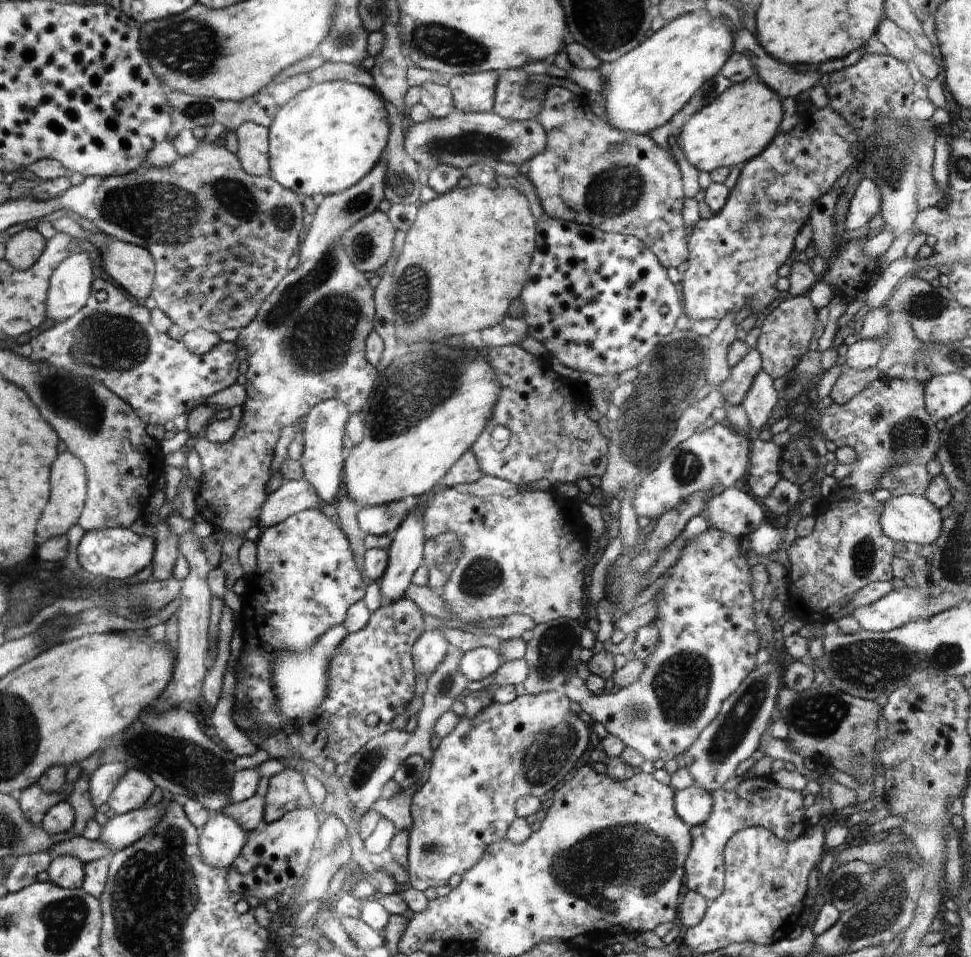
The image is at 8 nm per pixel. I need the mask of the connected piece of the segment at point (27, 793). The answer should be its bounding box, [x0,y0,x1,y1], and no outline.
[18,784,68,826]

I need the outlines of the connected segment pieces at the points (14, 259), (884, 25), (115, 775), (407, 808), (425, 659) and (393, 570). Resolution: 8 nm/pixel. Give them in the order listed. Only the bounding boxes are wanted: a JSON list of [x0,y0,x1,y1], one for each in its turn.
[[5,227,48,270],[877,18,916,62],[88,761,126,808],[371,789,413,830],[414,629,449,677],[379,508,424,602]]

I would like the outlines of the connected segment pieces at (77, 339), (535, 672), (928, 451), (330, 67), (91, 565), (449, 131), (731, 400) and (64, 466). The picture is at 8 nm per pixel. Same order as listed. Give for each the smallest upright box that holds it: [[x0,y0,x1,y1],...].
[[14,272,239,425],[522,617,583,695],[818,376,942,494],[308,61,376,90],[77,526,156,580],[404,108,547,171],[720,327,761,408],[38,452,87,540]]

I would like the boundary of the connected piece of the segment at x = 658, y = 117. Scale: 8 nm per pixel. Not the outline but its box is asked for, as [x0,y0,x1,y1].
[598,11,733,136]

